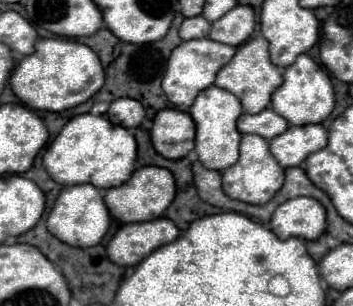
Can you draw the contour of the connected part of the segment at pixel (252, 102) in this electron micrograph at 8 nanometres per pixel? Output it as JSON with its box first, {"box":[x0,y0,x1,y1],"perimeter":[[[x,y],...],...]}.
{"box":[215,35,283,113],"perimeter":[[[261,35],[255,39],[249,39],[247,43],[243,43],[235,57],[217,73],[215,85],[221,89],[231,91],[233,95],[239,97],[243,111],[245,113],[259,113],[263,109],[267,109],[271,105],[271,95],[273,91],[283,83],[283,77],[279,73],[279,69],[271,63],[269,59],[269,51],[267,51],[267,39],[263,39]]]}

